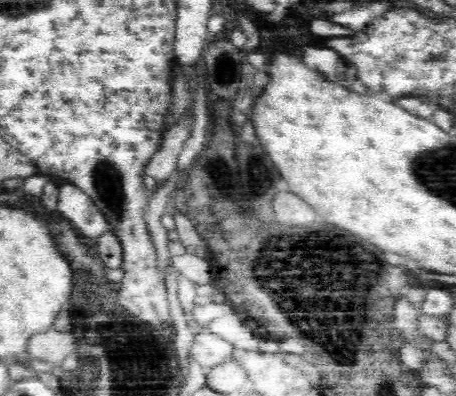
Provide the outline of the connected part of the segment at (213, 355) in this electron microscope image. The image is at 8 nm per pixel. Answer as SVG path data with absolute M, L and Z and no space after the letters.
M199 334L193 342L193 360L203 368L213 368L232 359L234 348L231 343L215 334Z

